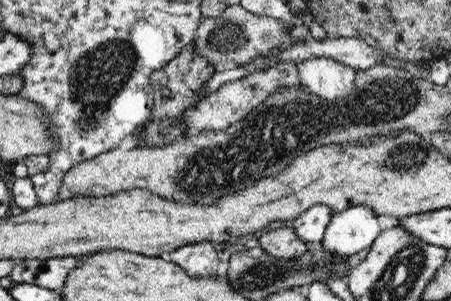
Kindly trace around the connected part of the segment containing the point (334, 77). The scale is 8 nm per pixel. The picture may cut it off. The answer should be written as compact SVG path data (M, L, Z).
M314 58L297 66L306 90L329 102L352 94L356 88L356 73L332 58Z

